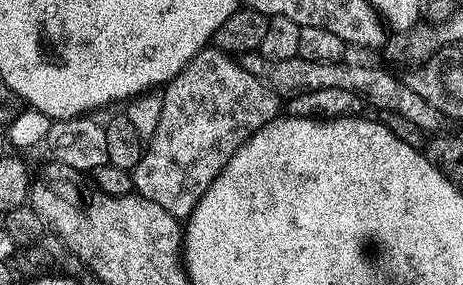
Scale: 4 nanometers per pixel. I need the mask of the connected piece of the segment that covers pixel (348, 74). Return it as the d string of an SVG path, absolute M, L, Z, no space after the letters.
M260 50L240 53L239 63L247 74L255 74L255 78L268 83L269 89L277 93L278 97L288 98L299 94L311 94L311 90L351 90L367 98L381 112L394 112L403 114L410 122L415 122L422 132L437 134L442 131L443 117L441 109L436 108L431 102L426 102L407 86L400 75L392 76L385 68L372 68L369 64L328 64L327 62L307 62L300 56L292 56L289 60L268 60Z

